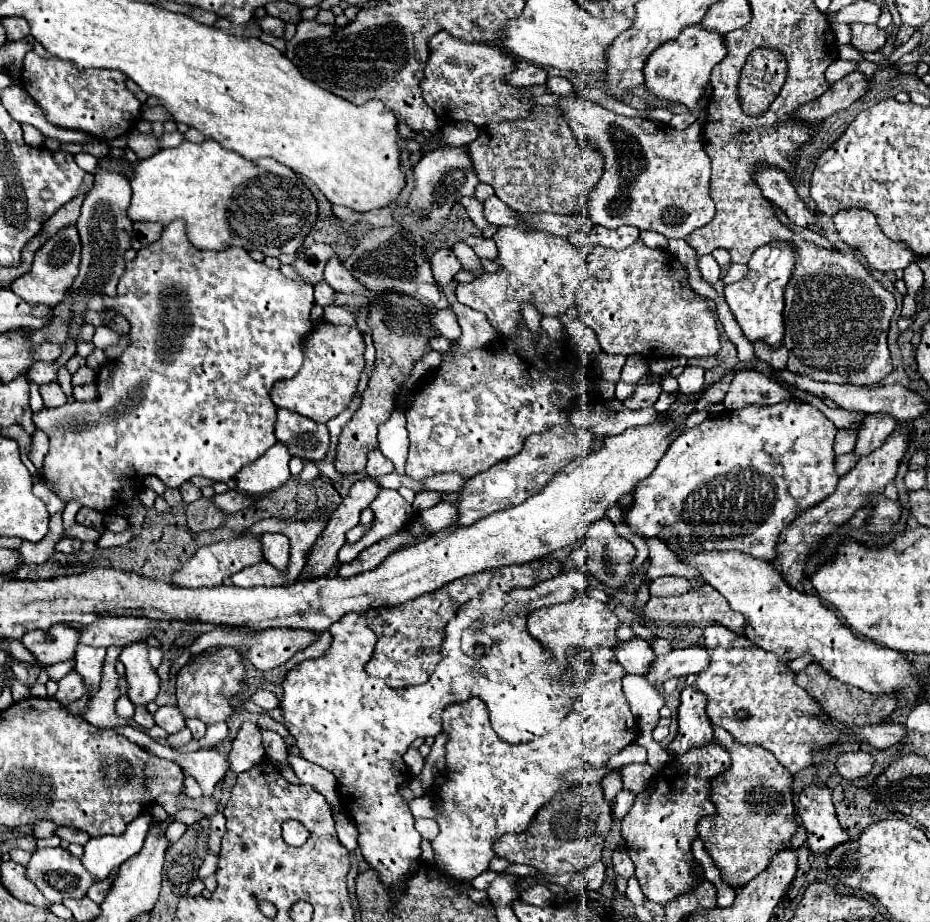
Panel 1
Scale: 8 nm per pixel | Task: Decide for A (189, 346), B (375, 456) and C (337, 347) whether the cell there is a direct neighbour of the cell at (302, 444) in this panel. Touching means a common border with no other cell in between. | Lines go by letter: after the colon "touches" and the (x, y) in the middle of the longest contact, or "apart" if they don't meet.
A: touches (274, 425)
B: apart
C: touches (301, 414)

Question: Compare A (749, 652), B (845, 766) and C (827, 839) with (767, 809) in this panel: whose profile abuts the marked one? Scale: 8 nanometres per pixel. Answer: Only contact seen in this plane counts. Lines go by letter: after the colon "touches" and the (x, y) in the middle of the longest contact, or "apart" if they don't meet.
A: touches (783, 765)
B: apart
C: touches (795, 805)

